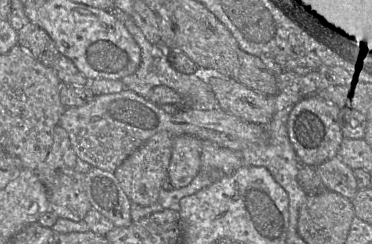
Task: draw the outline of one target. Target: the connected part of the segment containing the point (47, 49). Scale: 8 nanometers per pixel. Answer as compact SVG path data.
M33 23L18 30L18 45L46 67L55 67L60 57L57 46L48 33Z

